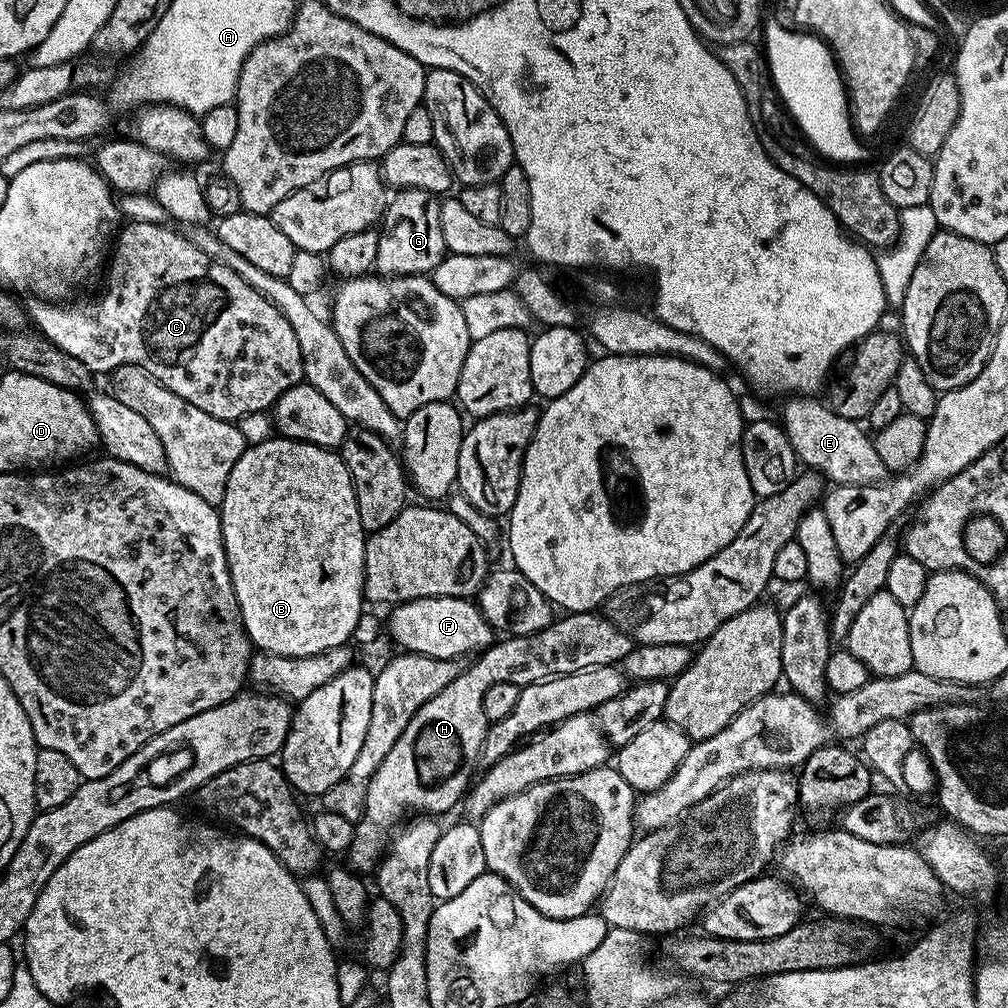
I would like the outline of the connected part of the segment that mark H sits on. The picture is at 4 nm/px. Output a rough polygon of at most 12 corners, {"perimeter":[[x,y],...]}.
{"perimeter":[[596,610],[497,639],[410,718],[366,782],[347,859],[375,873],[404,812],[463,801],[494,682],[619,665]]}

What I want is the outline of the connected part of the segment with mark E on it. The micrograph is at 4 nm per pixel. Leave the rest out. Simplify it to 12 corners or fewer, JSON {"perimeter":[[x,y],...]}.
{"perimeter":[[792,394],[778,420],[805,469],[836,486],[889,475],[875,439]]}

